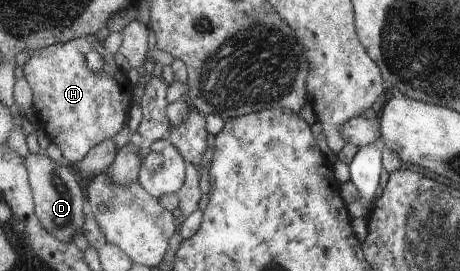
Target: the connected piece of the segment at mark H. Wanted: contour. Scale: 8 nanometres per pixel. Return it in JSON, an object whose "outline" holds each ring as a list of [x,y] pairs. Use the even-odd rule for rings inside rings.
{"outline":[[[96,34],[83,35],[64,43],[53,43],[52,45],[34,50],[31,57],[24,63],[24,79],[32,90],[31,106],[32,115],[45,132],[50,142],[55,144],[61,151],[64,162],[75,166],[90,148],[99,144],[106,138],[113,137],[127,120],[128,109],[132,100],[132,89],[127,76],[119,70],[119,66],[113,62],[113,54],[105,52],[101,46],[103,40]],[[96,50],[103,59],[103,64],[96,72],[89,71],[85,65],[85,53]]]}

